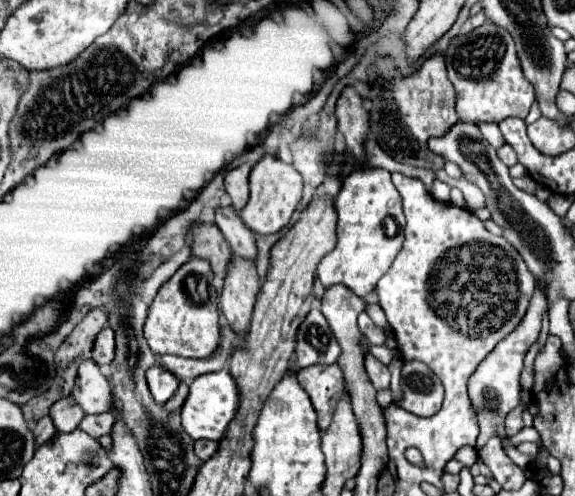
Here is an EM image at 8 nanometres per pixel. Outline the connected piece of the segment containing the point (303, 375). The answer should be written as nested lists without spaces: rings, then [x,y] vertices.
[[[310,366],[298,372],[298,382],[312,400],[318,414],[318,426],[326,430],[330,414],[334,414],[334,402],[338,402],[338,394],[342,394],[344,376],[340,366]]]

